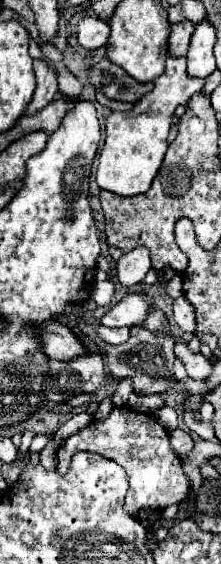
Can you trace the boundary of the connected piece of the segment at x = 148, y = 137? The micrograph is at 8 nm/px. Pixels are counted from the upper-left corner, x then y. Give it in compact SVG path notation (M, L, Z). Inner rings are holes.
M167 53L165 71L155 79L155 89L142 97L131 111L125 113L113 111L107 117L107 127L105 127L107 137L97 167L99 187L123 197L145 193L151 187L165 159L167 137L169 137L169 127L175 107L189 101L189 97L201 91L203 85L205 79L189 77L185 69L185 57L173 57L173 53Z

